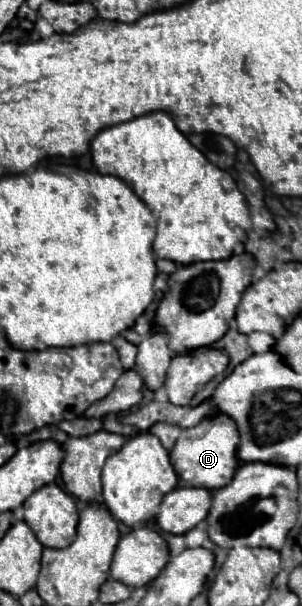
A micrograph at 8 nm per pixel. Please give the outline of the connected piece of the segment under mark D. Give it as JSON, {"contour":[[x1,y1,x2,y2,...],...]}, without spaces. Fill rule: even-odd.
{"contour":[[225,415,205,417,199,425,185,429,169,453,173,469,179,475,179,485,203,487,209,491,225,487,231,481,231,475,235,473,235,467,237,467,237,459,235,459,237,441,239,441,237,431,231,419]]}

